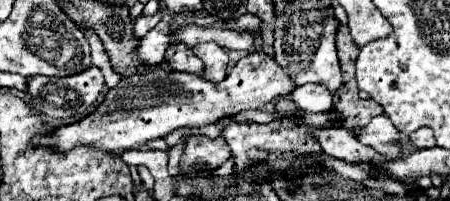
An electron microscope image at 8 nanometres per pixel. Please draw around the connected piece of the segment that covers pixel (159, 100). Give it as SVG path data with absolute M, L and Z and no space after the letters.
M253 52L239 60L229 76L215 84L199 76L189 76L185 72L165 72L161 68L151 68L143 76L121 78L119 86L109 90L103 102L93 114L83 120L57 128L55 134L39 138L59 152L67 152L79 144L101 148L105 152L131 150L153 138L163 138L169 132L183 126L207 126L217 122L225 114L239 114L249 108L261 108L273 102L277 96L287 96L297 86L289 74L275 62L275 58L265 52Z

